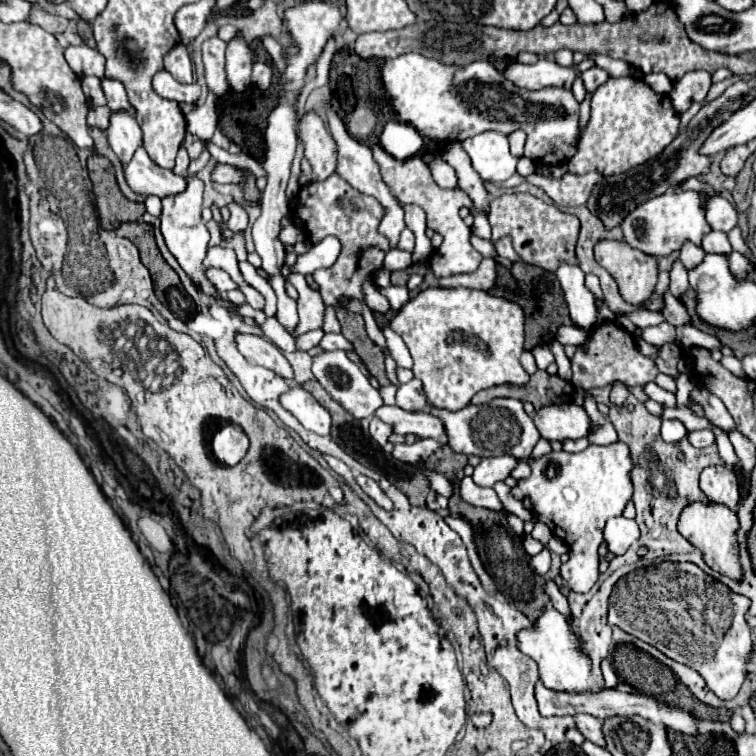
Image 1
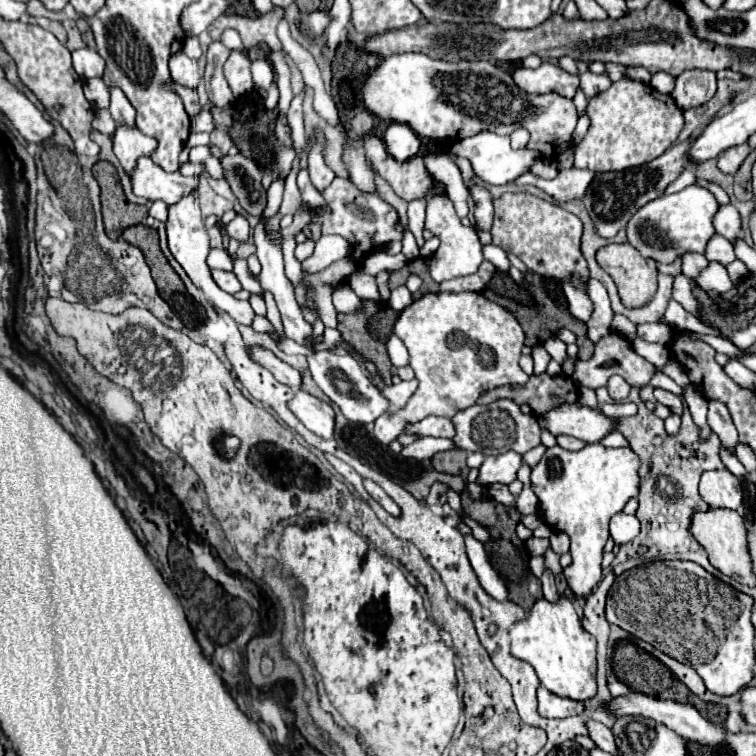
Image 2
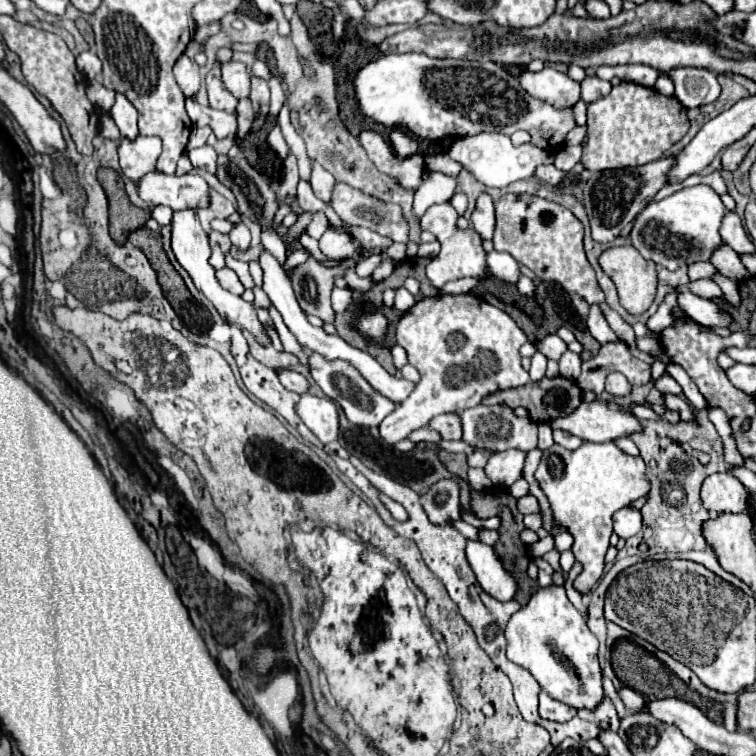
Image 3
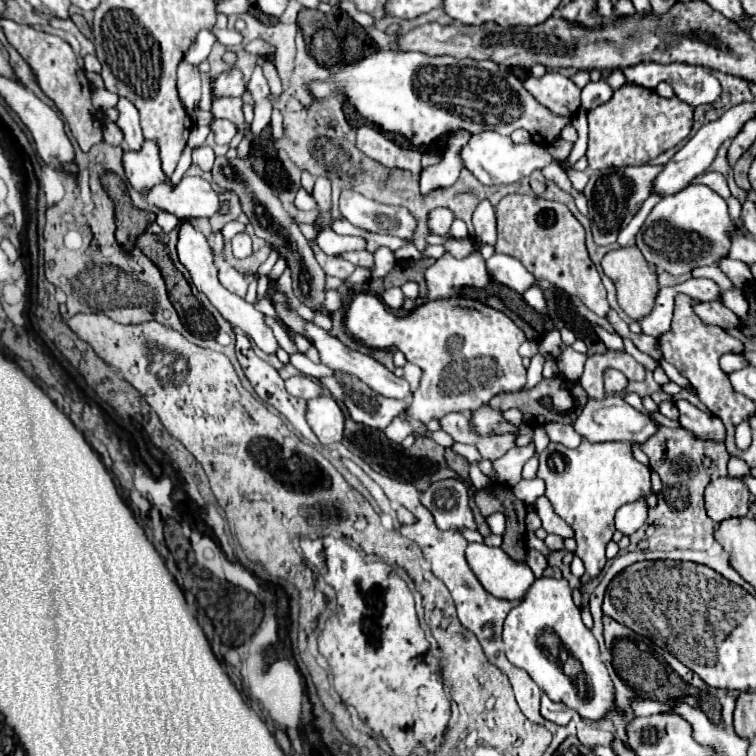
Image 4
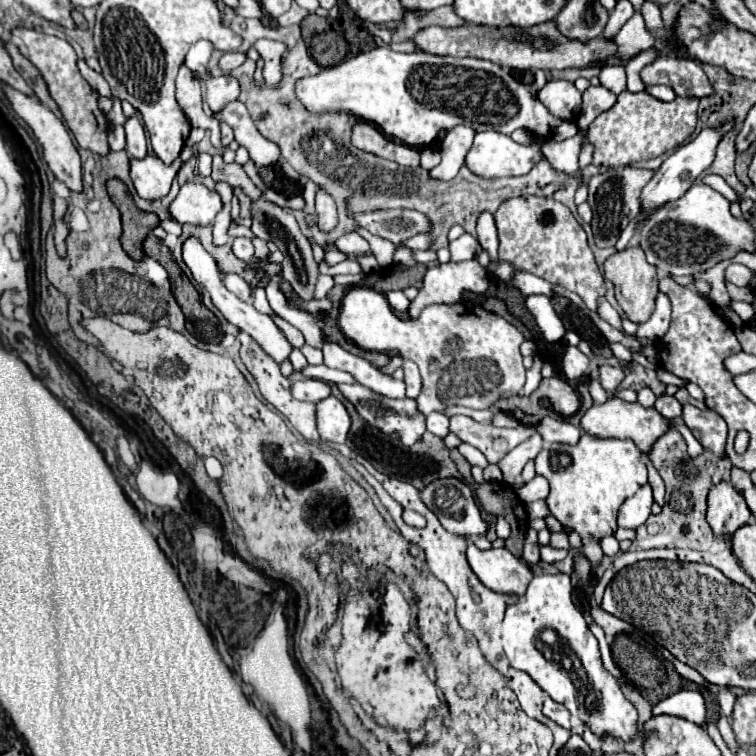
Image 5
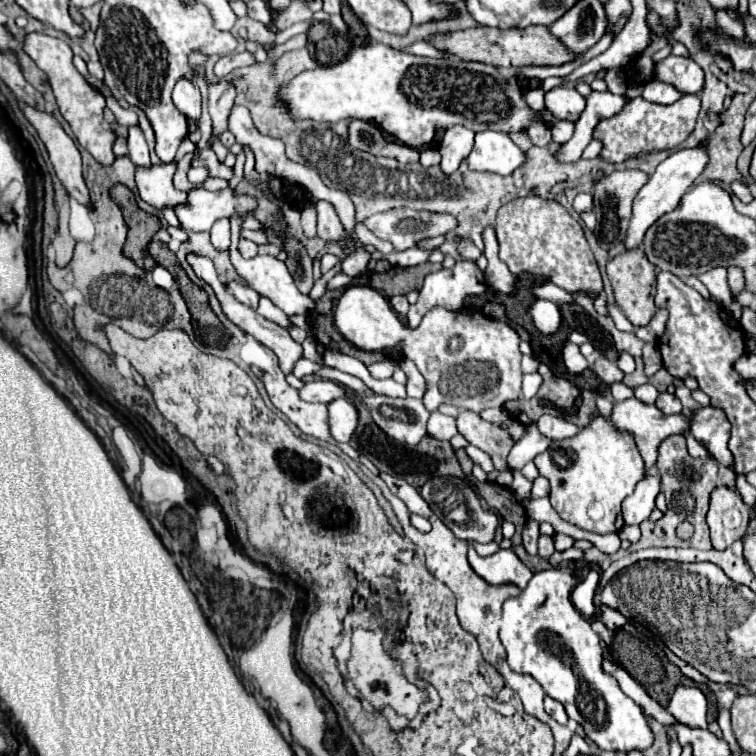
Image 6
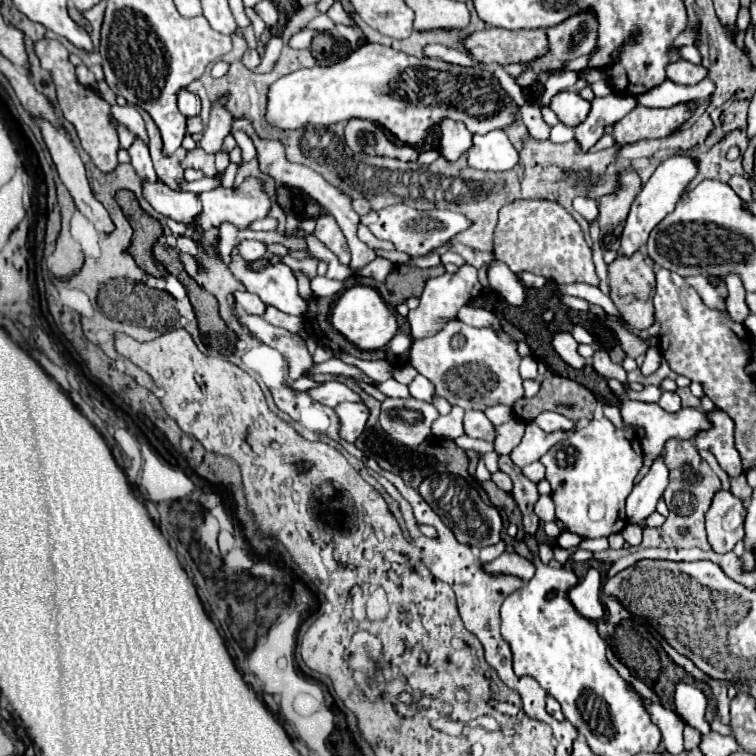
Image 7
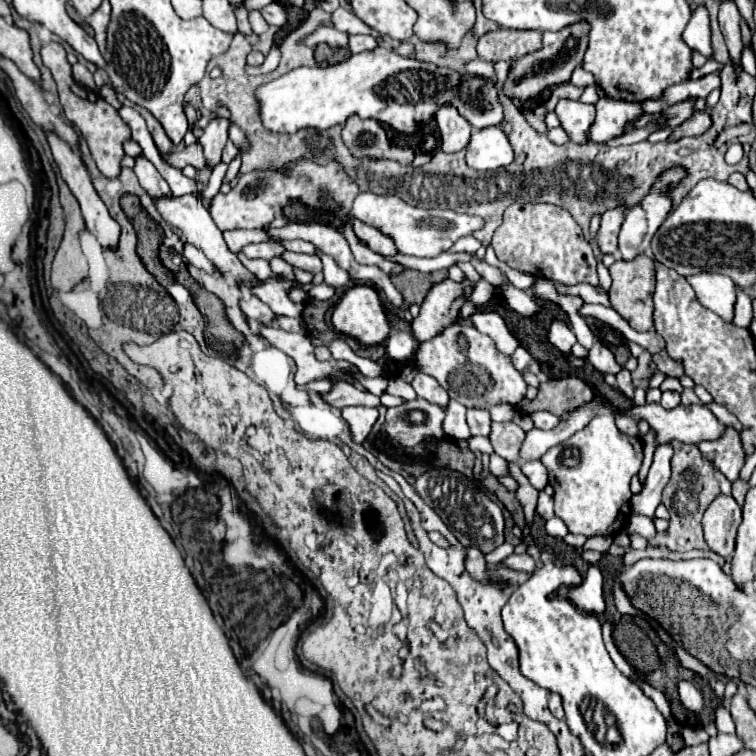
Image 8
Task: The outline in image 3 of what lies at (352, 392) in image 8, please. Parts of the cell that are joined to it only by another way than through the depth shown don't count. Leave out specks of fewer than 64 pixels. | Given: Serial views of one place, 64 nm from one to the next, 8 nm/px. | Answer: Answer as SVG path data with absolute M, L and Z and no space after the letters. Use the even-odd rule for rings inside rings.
M284 370L284 372L280 372L278 376L280 376L282 386L284 386L286 390L290 390L290 392L296 392L296 394L306 394L306 392L310 390L308 380L306 380L302 374L298 374L298 372Z

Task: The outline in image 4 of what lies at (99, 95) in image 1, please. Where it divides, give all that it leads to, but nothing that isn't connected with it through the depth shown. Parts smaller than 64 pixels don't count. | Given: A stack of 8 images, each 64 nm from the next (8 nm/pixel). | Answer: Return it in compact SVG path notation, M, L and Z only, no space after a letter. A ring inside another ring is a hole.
M94 88L94 92L92 92L92 100L94 100L94 106L100 110L108 110L108 108L114 108L118 104L116 94L112 94L108 90L98 90L98 88Z

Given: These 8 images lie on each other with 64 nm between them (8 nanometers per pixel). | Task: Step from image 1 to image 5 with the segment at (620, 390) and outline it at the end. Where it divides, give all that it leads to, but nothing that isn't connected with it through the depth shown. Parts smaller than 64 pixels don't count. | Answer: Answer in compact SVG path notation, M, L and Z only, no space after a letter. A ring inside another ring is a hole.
M604 364L604 368L600 368L600 384L604 386L604 390L614 392L620 386L622 378L624 378L622 368L616 368L616 366L610 366L610 364Z

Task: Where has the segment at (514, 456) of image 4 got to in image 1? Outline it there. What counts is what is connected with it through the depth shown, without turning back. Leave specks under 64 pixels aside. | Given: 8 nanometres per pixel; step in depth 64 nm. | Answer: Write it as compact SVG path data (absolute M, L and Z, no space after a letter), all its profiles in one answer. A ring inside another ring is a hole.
M508 454L484 458L474 468L472 478L478 486L494 486L498 480L506 480L516 466L518 466L518 460L514 456L508 456Z

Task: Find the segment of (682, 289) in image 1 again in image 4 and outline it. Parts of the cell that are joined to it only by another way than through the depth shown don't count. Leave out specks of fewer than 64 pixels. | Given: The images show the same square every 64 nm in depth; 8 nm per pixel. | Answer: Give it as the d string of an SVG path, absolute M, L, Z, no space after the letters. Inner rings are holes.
M714 300L714 302L698 302L694 306L696 314L708 322L708 324L714 324L714 326L720 326L720 328L738 328L740 326L740 318L728 310L720 300Z

